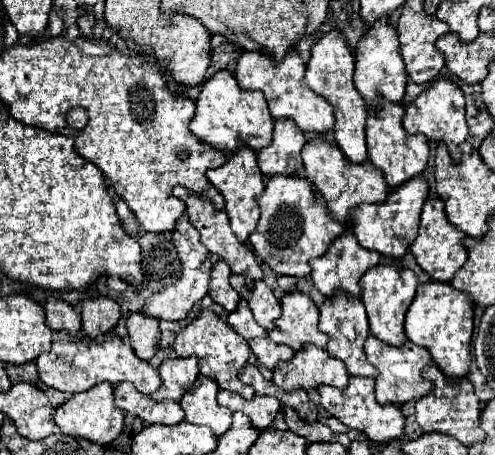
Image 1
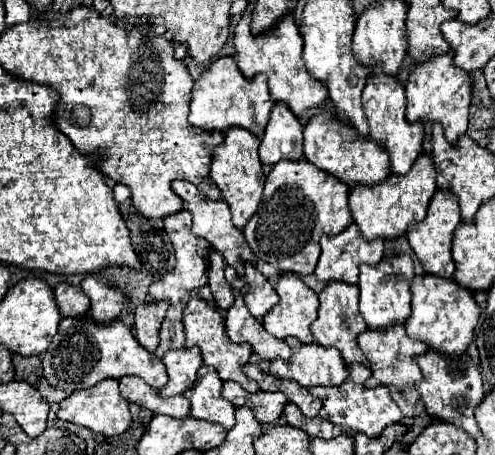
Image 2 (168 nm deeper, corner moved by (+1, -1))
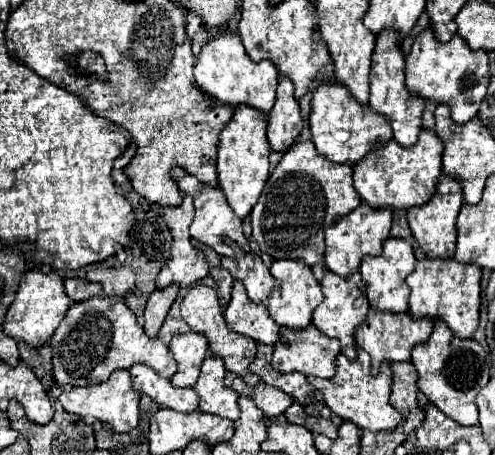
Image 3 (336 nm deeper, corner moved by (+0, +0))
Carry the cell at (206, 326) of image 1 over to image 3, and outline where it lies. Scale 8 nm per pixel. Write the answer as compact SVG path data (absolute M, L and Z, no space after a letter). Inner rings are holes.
M206 285L190 287L188 293L186 293L184 299L182 299L180 311L182 311L182 319L190 325L190 329L196 331L196 333L200 333L200 335L204 335L204 337L208 339L210 353L212 353L214 357L220 357L220 359L224 361L224 365L226 365L228 371L232 371L232 373L236 373L238 377L242 377L246 385L258 385L258 383L260 383L258 375L254 375L254 373L248 371L248 365L250 365L250 363L254 361L254 357L256 357L256 341L250 339L250 337L242 337L242 335L238 335L238 333L228 331L226 321L224 321L224 313L220 311L218 295L216 295L216 291L214 291L212 287L206 287Z

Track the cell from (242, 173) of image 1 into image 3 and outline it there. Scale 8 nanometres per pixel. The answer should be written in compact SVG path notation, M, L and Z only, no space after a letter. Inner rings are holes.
M236 107L232 119L220 133L216 171L218 171L220 189L224 191L228 205L240 219L244 219L252 211L264 189L264 183L268 179L268 155L270 155L270 145L266 139L264 115L260 115L260 111L254 111L252 107Z

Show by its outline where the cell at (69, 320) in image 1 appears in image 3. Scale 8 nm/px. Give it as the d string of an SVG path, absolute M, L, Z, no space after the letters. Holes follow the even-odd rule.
M64 279L64 287L66 287L66 295L74 303L86 301L86 299L102 293L102 287L98 283L90 283L86 279Z

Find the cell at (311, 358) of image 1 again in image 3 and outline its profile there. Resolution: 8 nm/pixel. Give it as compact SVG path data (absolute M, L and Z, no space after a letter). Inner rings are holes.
M316 327L306 331L282 329L284 343L274 345L272 367L280 373L302 373L306 377L332 377L336 373L334 361L340 353L340 343L322 335Z

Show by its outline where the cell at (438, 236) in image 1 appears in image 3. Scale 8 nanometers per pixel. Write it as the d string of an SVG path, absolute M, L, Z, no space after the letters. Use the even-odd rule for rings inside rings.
M442 173L434 197L426 205L414 207L408 211L408 223L410 223L412 235L428 259L450 259L450 257L454 257L456 217L460 213L460 207L462 207L460 183L454 181L454 177L448 177Z

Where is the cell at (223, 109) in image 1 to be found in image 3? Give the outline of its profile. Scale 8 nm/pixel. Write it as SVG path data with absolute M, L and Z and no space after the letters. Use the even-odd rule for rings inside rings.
M220 33L218 37L210 39L202 47L202 51L196 59L194 79L204 95L208 95L210 99L220 101L224 105L230 105L230 107L248 105L248 107L258 109L260 113L268 115L274 105L274 99L276 99L276 87L278 87L276 67L270 65L268 61L254 63L248 57L248 53L244 51L238 35L230 35L230 33Z

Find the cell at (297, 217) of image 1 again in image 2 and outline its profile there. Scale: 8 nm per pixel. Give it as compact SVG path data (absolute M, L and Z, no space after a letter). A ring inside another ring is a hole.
M279 160L265 180L259 210L243 228L245 240L257 258L275 268L297 276L313 274L321 254L321 236L339 234L353 222L347 196L349 188L345 182L325 174L307 160Z

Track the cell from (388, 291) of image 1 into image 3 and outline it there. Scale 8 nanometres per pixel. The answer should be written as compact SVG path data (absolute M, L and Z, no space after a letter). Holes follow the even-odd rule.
M392 237L386 241L382 255L362 259L360 273L362 273L362 281L366 285L366 295L368 295L370 307L374 311L406 313L408 311L408 295L410 295L406 277L414 271L414 267L416 267L416 257L414 257L412 245L404 239L392 239Z

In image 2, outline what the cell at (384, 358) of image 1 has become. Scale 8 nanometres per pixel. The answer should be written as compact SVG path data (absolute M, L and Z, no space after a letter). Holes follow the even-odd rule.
M393 324L387 326L385 330L371 330L367 328L365 332L361 332L357 336L357 344L363 350L365 358L371 362L371 378L367 380L369 388L375 386L393 386L397 390L407 390L407 388L415 388L417 380L421 380L421 372L417 366L417 356L421 356L427 350L427 344L421 340L413 340L407 336L405 332L405 324Z

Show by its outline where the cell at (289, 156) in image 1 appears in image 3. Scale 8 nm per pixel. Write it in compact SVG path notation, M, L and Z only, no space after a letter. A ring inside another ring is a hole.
M280 77L276 103L268 115L268 143L272 151L288 151L302 133L302 117L290 79Z

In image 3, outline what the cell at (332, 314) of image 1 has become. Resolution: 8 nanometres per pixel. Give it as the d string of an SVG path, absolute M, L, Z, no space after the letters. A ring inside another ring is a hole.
M326 273L324 279L320 281L322 285L322 293L324 293L324 301L318 305L318 309L314 311L314 319L312 325L318 327L320 333L328 335L328 337L336 337L342 343L342 355L346 355L350 361L354 361L358 357L356 353L356 341L354 341L354 331L358 325L364 323L370 305L366 299L366 291L364 291L364 281L360 277L360 273L354 273L350 277L340 277L334 273Z

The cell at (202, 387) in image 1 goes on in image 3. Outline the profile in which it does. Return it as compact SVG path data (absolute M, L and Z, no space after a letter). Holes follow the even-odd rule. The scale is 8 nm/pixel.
M208 355L202 363L202 371L194 385L194 391L200 397L200 409L204 413L238 421L240 417L240 409L236 405L238 395L224 385L224 375L226 375L226 367L222 359Z

